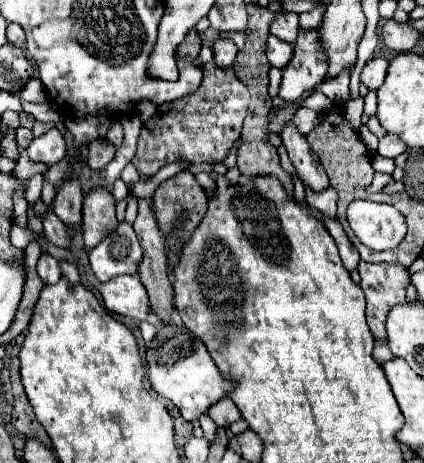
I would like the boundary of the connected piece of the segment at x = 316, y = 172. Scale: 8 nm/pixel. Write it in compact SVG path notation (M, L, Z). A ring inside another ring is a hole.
M287 123L281 131L281 139L295 167L295 177L315 193L325 191L329 187L329 177L325 175L317 155L311 151L305 137L291 123Z

